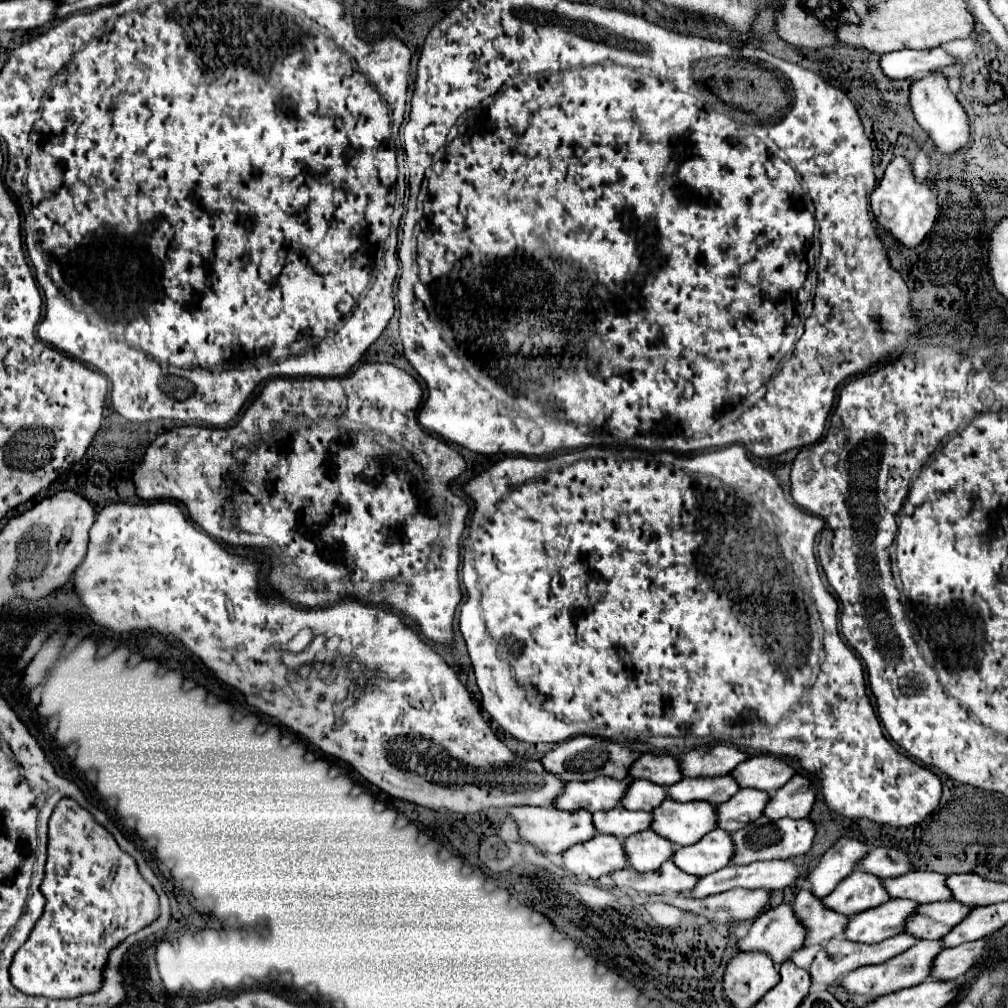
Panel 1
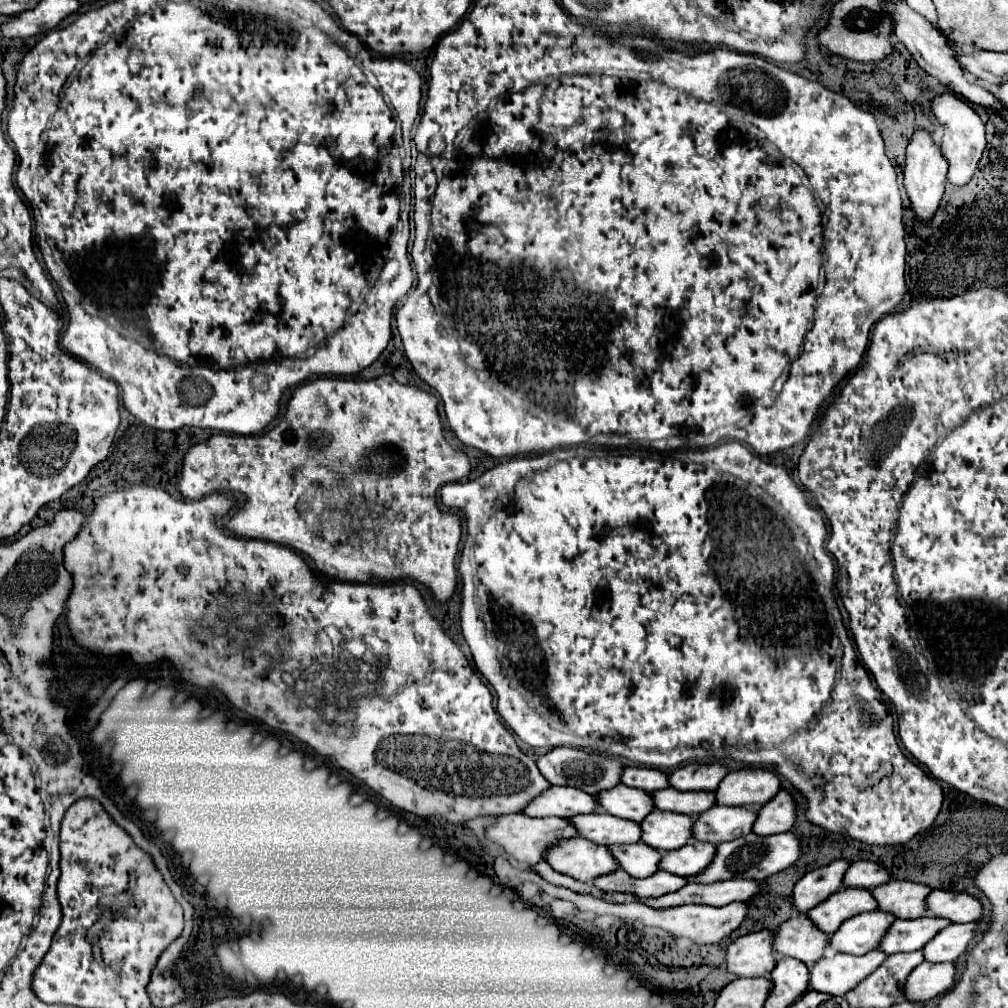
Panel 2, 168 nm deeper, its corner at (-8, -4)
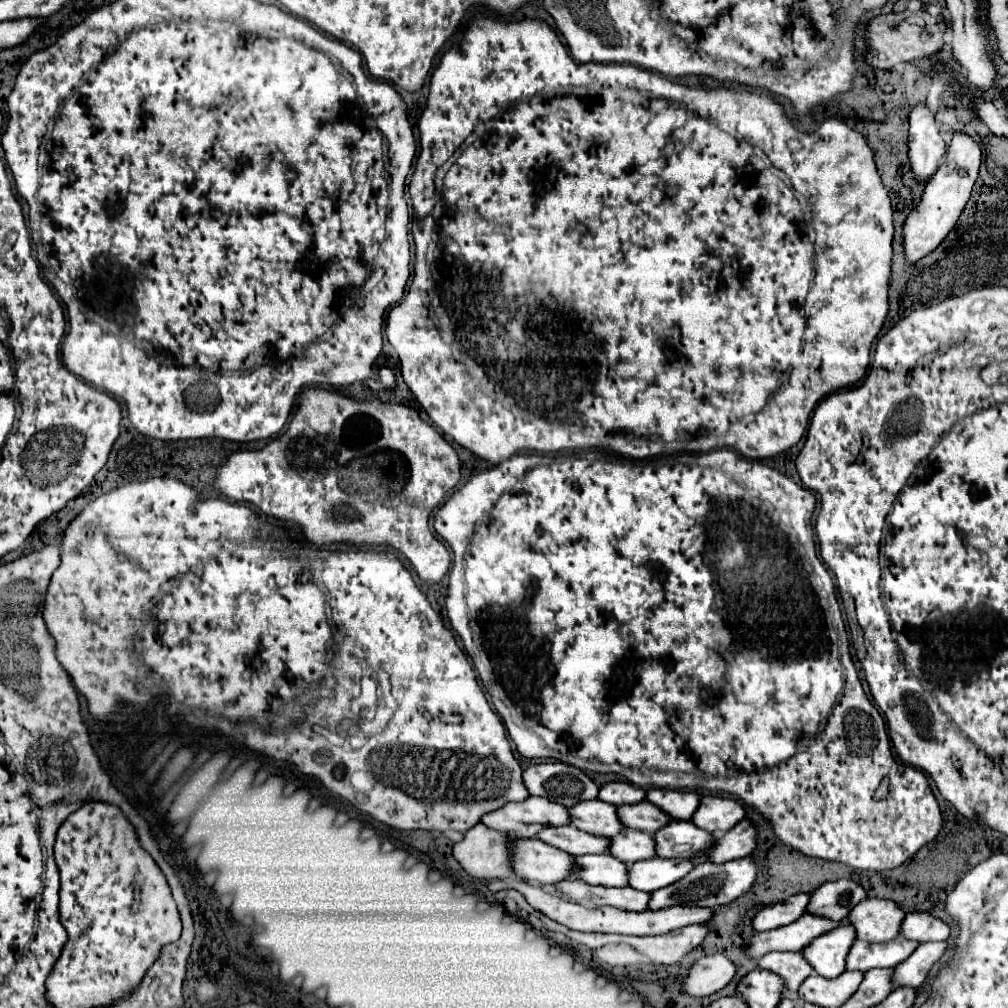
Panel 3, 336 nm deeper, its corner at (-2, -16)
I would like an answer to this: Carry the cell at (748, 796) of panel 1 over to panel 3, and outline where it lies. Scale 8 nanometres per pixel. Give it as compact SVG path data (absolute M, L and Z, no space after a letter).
M670 822L654 834L656 854L660 858L688 858L692 860L698 852L706 852L716 844L716 836L694 828L694 822Z

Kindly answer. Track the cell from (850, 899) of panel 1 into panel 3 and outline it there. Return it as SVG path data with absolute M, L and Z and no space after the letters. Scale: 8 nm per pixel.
M802 916L788 926L780 926L768 932L754 934L748 940L748 954L758 960L760 956L772 950L800 952L802 948L806 948L806 944L810 944L810 940L816 940L818 936L838 926L840 924L834 924L834 920L822 920L822 916Z

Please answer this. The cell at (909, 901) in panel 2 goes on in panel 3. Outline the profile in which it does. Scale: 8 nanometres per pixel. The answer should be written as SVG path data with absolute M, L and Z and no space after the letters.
M866 898L850 912L850 922L858 938L868 942L888 942L896 938L902 920L904 910L892 900L880 898Z

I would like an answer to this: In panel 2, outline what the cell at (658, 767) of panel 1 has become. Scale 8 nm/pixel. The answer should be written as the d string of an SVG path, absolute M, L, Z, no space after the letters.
M636 766L624 768L620 782L626 786L632 786L632 788L640 788L644 792L668 788L668 776L654 768L636 768Z

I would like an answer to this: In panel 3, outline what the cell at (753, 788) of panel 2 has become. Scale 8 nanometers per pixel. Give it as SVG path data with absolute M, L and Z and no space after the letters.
M704 796L692 816L692 822L702 830L724 834L734 828L744 816L746 808L742 802L726 796Z

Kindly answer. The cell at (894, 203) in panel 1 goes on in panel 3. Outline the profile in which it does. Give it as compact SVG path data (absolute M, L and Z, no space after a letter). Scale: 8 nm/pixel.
M918 104L910 112L910 138L908 138L908 160L918 184L926 184L938 170L946 154L946 144L934 124L934 116L926 104Z

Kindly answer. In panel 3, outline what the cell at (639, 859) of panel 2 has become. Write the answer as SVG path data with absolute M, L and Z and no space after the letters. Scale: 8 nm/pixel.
M610 854L576 856L576 878L586 884L626 886L626 864Z

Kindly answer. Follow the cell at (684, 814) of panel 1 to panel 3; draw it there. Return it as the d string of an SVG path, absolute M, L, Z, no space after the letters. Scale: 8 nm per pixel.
M624 828L618 836L610 838L610 854L626 864L634 864L634 860L650 860L654 858L654 836Z

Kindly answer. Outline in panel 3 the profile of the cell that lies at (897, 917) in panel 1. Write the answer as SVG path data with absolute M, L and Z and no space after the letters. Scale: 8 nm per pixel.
M840 926L824 936L818 936L810 946L802 950L804 958L824 978L836 978L846 970L846 956L856 940L854 926Z

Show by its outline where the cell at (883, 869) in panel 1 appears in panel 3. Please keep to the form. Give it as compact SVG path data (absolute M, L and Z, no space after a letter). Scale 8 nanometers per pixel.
M840 878L834 882L826 882L812 892L808 912L830 920L842 920L862 898L866 898L866 890L858 882Z

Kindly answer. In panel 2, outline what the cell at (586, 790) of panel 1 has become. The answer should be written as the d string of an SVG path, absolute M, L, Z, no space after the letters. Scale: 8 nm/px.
M550 786L522 810L526 816L558 816L572 818L578 814L596 812L596 798L572 786Z

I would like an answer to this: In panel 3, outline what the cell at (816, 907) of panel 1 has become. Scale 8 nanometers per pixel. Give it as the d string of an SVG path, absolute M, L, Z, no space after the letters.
M768 952L758 960L758 966L780 974L790 992L796 992L802 980L808 978L814 970L800 952Z

